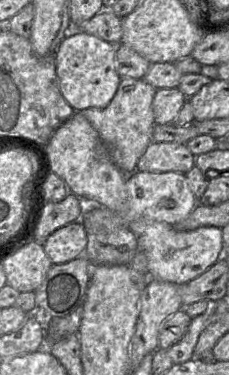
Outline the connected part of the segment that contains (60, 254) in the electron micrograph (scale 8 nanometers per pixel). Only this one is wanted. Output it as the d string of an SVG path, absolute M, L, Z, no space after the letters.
M80 220L57 229L42 243L53 265L64 264L83 256L86 245L87 235Z

